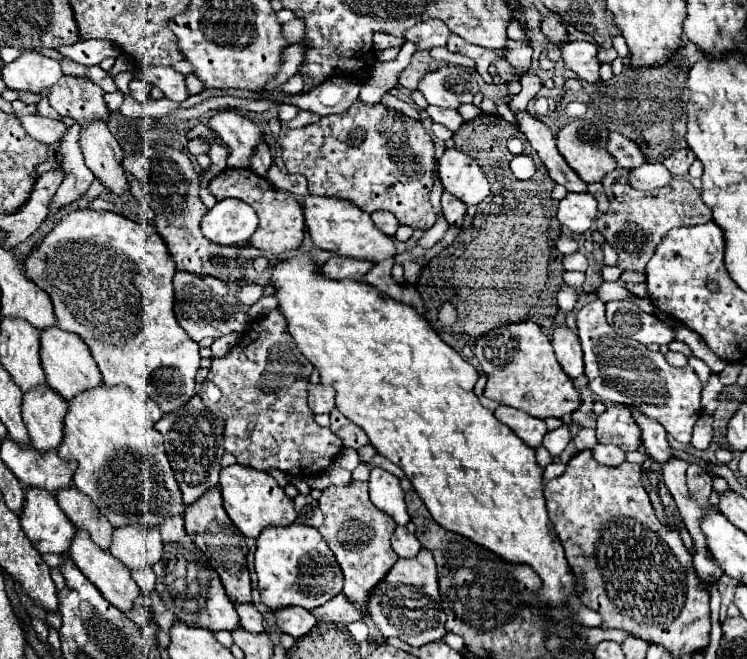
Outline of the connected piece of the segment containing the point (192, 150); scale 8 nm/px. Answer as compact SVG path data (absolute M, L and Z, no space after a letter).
M198 137L198 139L192 139L188 141L188 153L192 157L200 155L200 153L208 153L210 151L210 141L206 141L204 137Z

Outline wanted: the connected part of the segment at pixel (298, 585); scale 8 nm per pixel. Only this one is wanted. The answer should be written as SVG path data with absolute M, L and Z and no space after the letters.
M292 523L288 527L266 527L256 539L254 569L258 575L258 591L264 605L270 609L282 609L290 605L300 605L308 611L324 605L342 591L342 571L340 565L330 553L322 535L302 523Z

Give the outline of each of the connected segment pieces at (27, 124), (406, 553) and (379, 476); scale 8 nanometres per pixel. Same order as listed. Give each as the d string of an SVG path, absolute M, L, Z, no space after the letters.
M24 115L22 119L22 125L24 129L40 143L46 143L46 145L54 145L58 143L64 135L66 135L66 125L58 119L44 119L40 115Z
M396 527L394 535L392 535L392 549L396 551L398 557L410 559L422 549L422 545L406 527Z
M384 469L370 471L370 501L384 513L388 513L398 525L406 525L410 515L404 503L404 491L398 477Z

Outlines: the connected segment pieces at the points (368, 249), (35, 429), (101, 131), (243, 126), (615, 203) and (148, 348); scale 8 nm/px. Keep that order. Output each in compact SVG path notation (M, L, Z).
M306 195L304 197L304 215L306 215L306 227L312 237L312 243L318 249L324 249L324 251L330 251L336 255L344 255L344 257L352 257L352 259L368 259L372 263L380 263L380 261L396 255L396 247L390 241L390 237L386 233L378 231L378 227L372 223L370 215L360 211L352 203L346 203L346 201L334 199L334 197Z
M46 383L22 395L22 419L38 451L56 449L60 445L66 409L66 399L54 393Z
M92 121L82 125L80 141L86 167L94 173L94 177L100 179L114 195L130 193L122 169L122 147L108 131L106 121Z
M220 111L208 121L208 125L230 147L228 167L250 167L250 159L254 157L258 145L264 141L262 129L250 119L240 117L232 111Z
M616 167L602 179L604 193L610 199L610 209L598 217L596 225L602 237L616 249L620 271L644 273L646 263L654 255L660 239L674 227L690 227L712 221L710 209L700 199L700 191L690 179L674 177L672 183L654 193L636 191L628 185L628 171Z
M92 209L68 213L26 259L26 277L50 295L58 327L80 335L90 347L104 385L126 385L150 395L164 413L182 407L194 395L194 377L200 369L198 343L188 337L174 315L174 273L176 263L154 227Z

